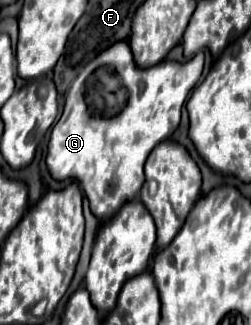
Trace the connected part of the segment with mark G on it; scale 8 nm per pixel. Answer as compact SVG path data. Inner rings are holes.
M117 42L115 46L107 48L79 72L67 92L63 114L51 130L47 152L49 174L55 180L77 180L89 200L93 216L101 222L113 218L125 202L139 196L139 190L145 182L143 166L147 156L159 142L167 140L177 130L187 94L191 94L191 90L197 86L201 74L203 52L195 54L183 64L163 60L157 66L141 70L135 66L127 42ZM99 66L113 66L121 76L121 82L125 82L125 88L129 90L127 106L115 118L91 116L85 106L83 84Z

